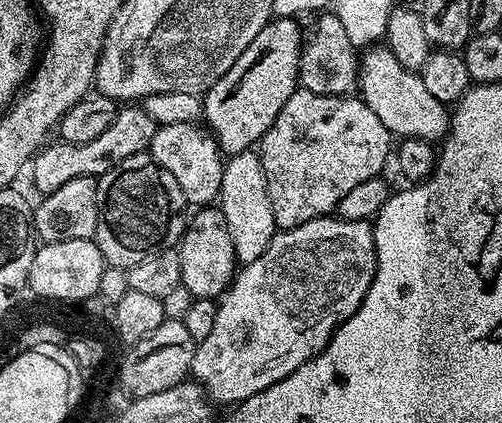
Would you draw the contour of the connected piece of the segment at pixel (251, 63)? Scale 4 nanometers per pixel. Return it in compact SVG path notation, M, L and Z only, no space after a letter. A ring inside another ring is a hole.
M292 17L272 19L244 47L240 59L224 71L220 79L204 94L202 111L209 132L218 143L223 154L233 155L253 150L262 136L276 123L280 107L299 88L298 64L304 44L304 32L299 22ZM210 124L210 125L209 125Z

